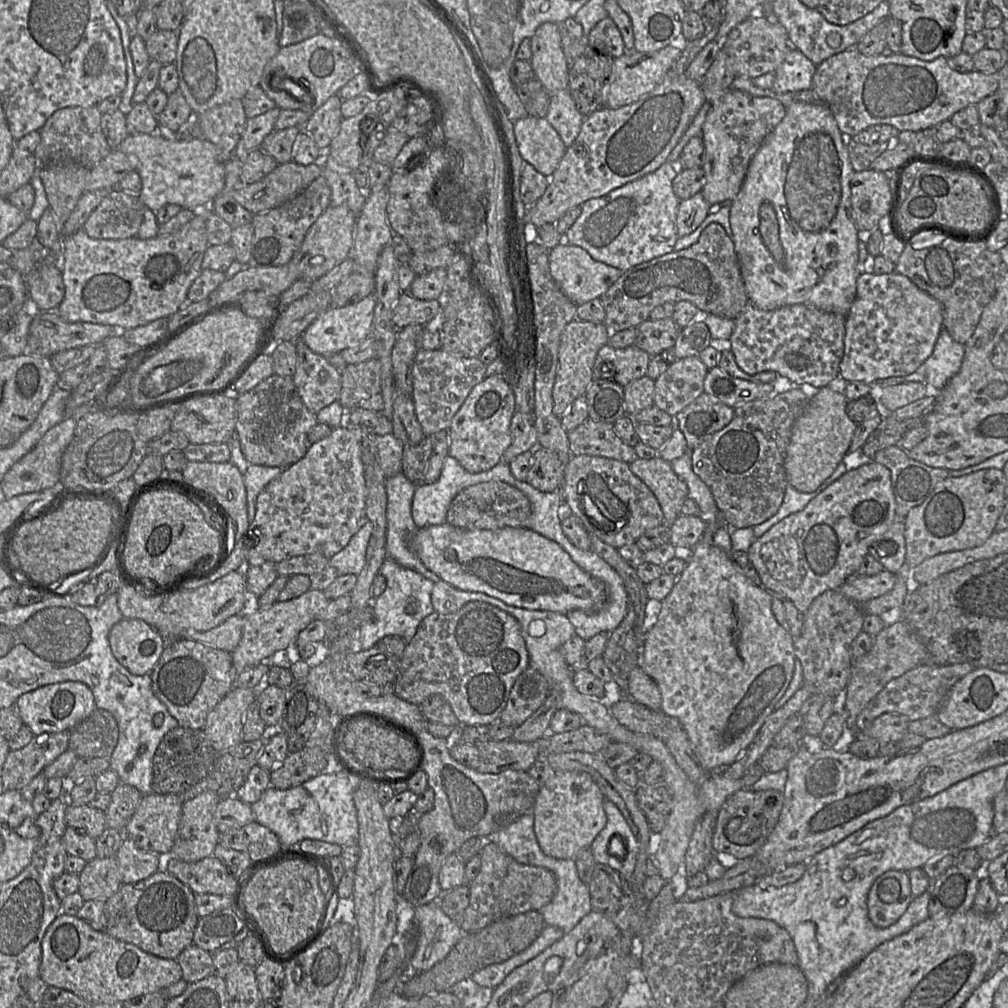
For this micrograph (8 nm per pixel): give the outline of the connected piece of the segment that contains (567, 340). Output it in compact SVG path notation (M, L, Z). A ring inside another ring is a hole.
M575 319L563 330L560 338L558 368L553 386L553 411L562 417L573 401L584 396L593 381L593 367L598 351L608 343L611 331L604 323L594 323Z

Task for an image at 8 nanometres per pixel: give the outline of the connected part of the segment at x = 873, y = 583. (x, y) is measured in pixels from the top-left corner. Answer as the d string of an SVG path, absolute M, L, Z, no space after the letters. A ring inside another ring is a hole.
M886 570L873 576L856 574L846 580L838 591L855 603L863 604L889 592L895 580L895 574Z

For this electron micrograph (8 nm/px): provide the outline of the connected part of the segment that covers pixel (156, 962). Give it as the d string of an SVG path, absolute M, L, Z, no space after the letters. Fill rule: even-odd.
M60 913L48 927L41 942L39 977L48 986L73 992L88 1005L123 1003L157 991L163 991L182 979L176 959L164 959L136 945L97 931L77 916Z

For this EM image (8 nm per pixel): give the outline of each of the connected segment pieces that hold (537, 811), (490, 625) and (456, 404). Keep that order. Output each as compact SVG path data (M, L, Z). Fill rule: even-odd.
M556 772L540 787L532 810L534 832L543 853L556 859L574 860L582 850L590 848L607 823L604 800L605 797L590 774Z
M471 601L454 613L434 611L420 622L399 659L394 694L418 706L427 697L439 694L450 704L460 725L490 725L500 718L515 681L529 665L529 652L517 619L489 603Z
M420 349L412 369L415 412L425 436L449 429L452 419L474 386L485 379L487 366L478 358L465 358L443 350Z

